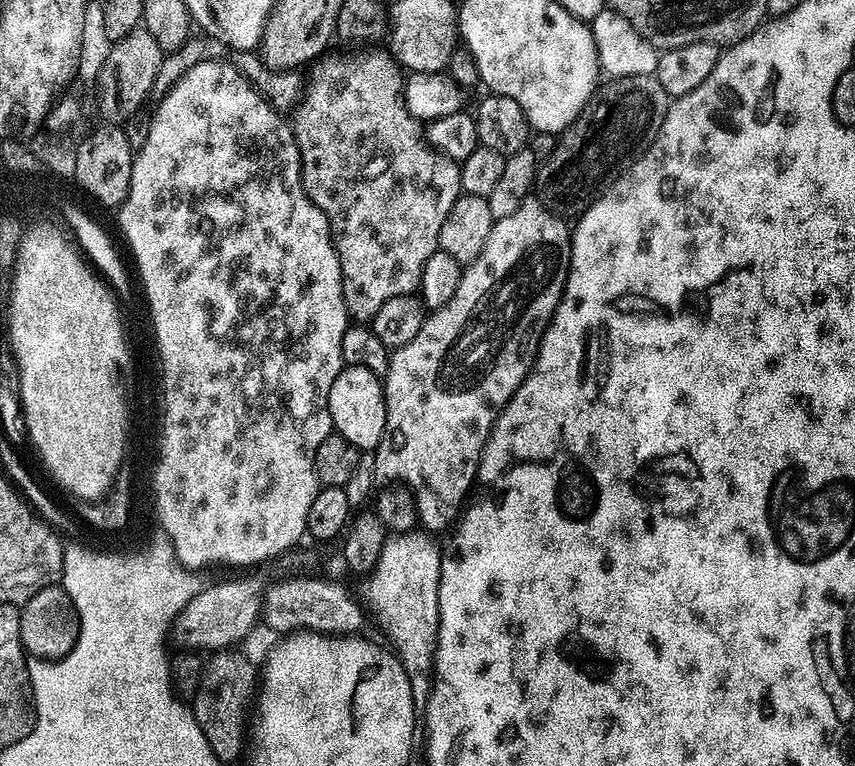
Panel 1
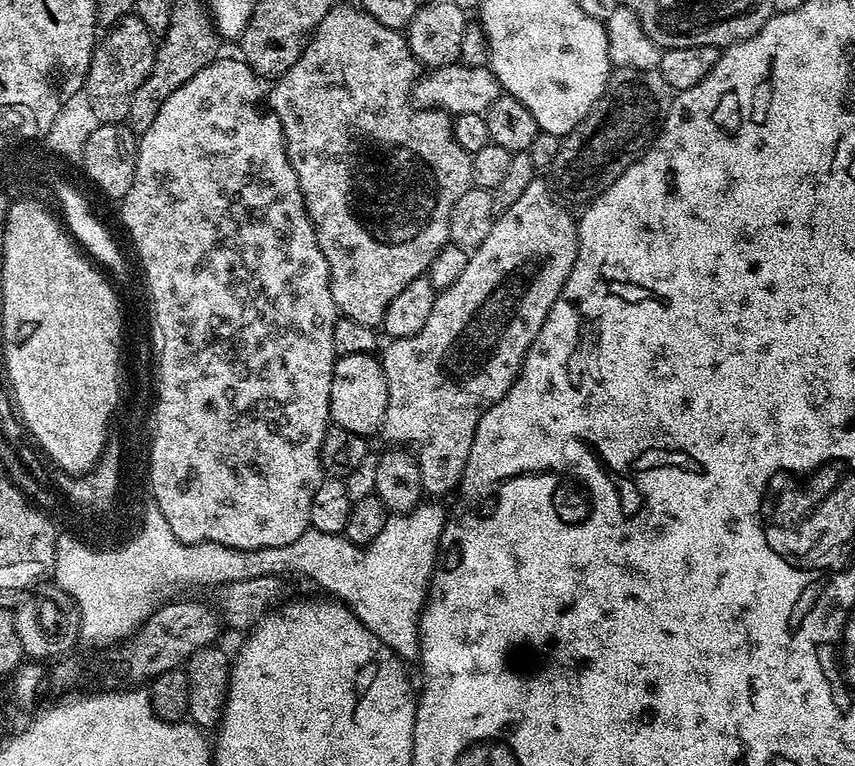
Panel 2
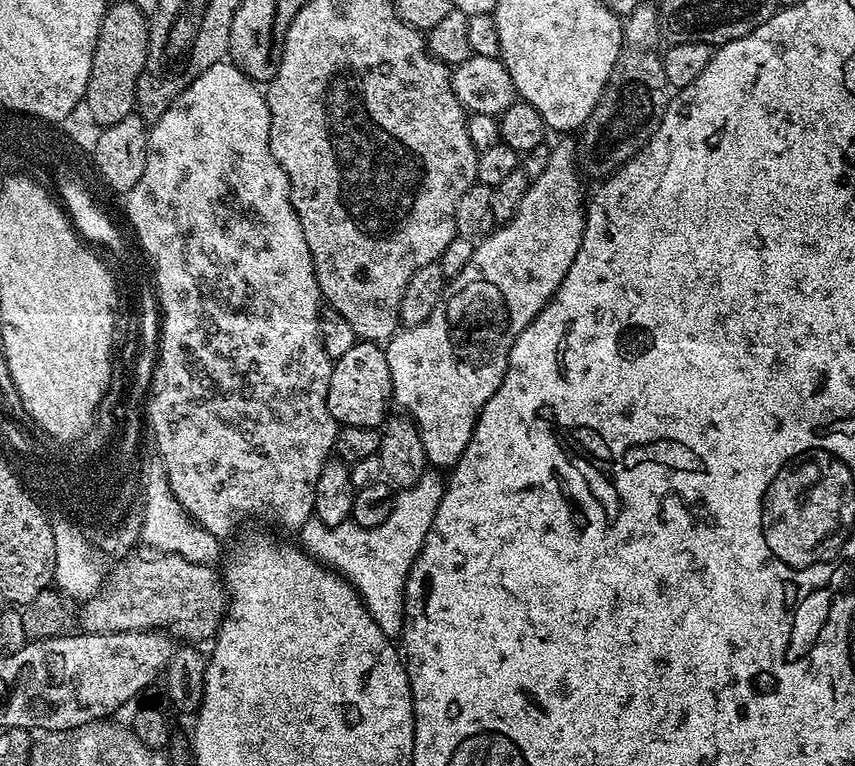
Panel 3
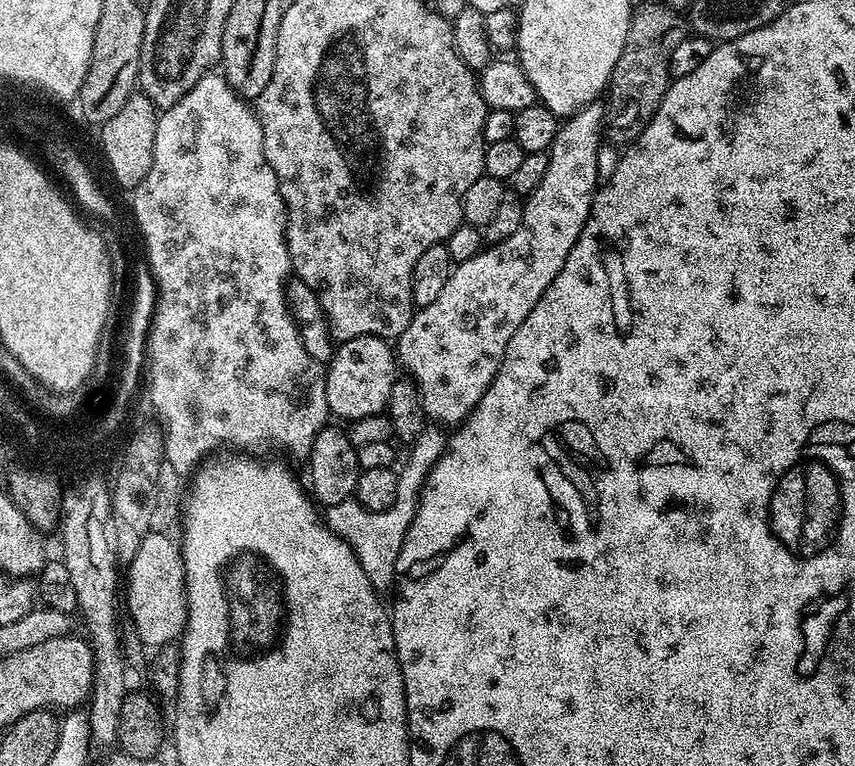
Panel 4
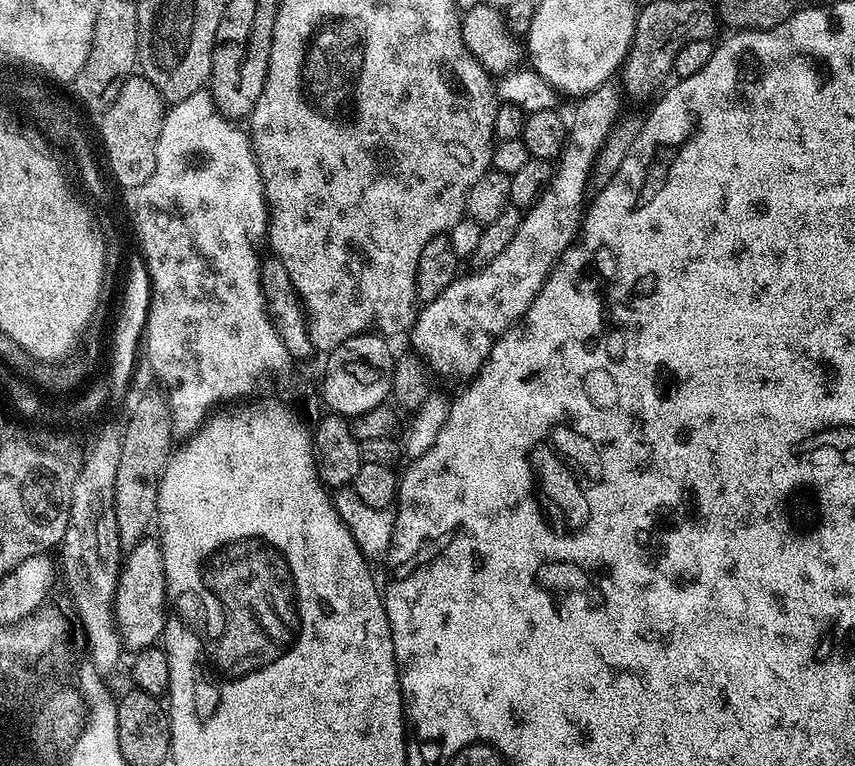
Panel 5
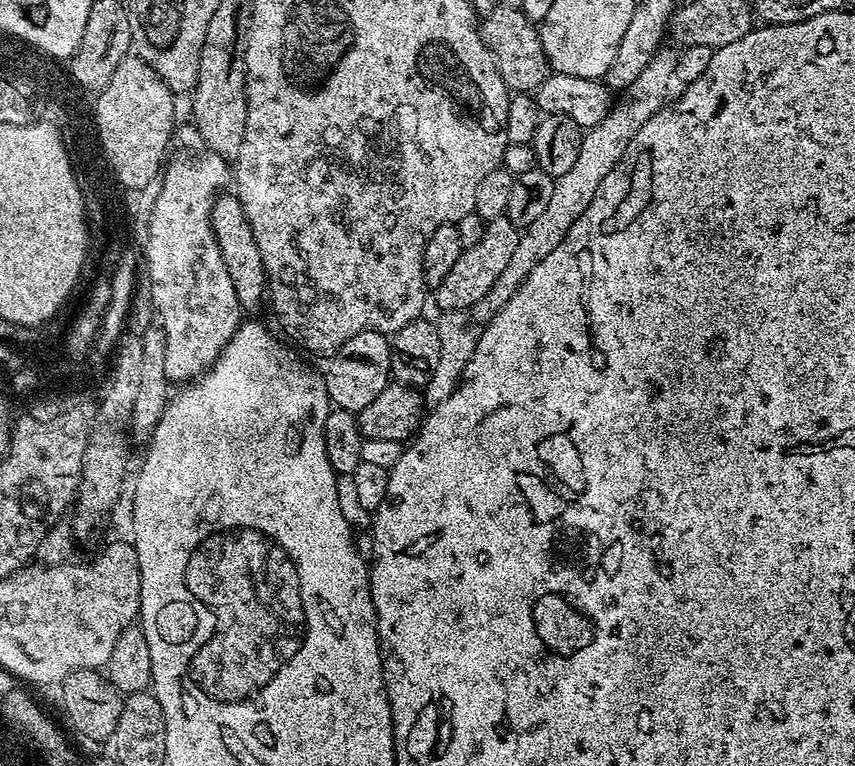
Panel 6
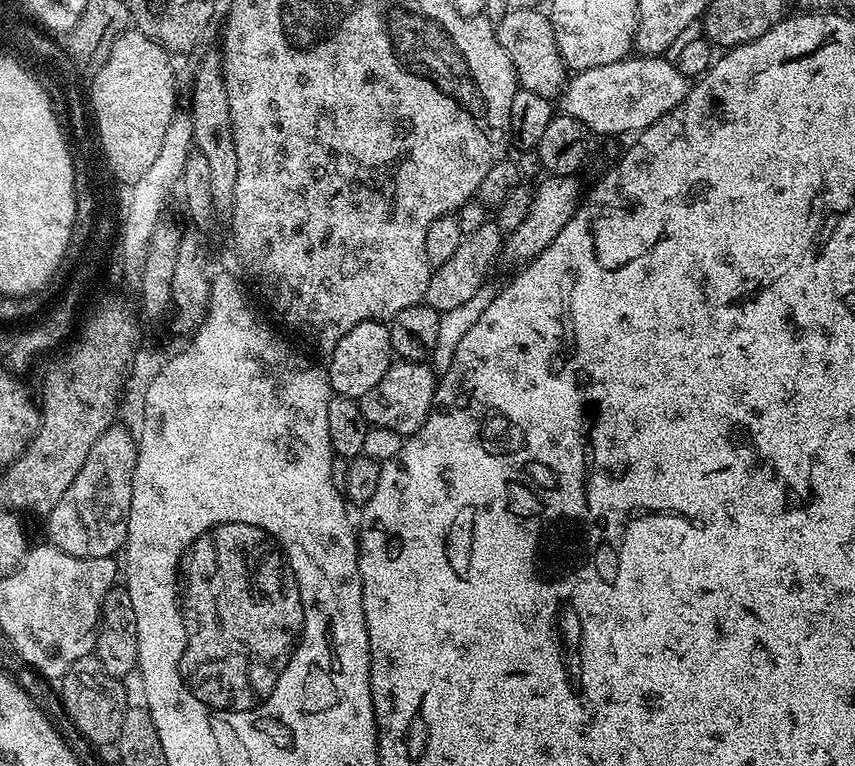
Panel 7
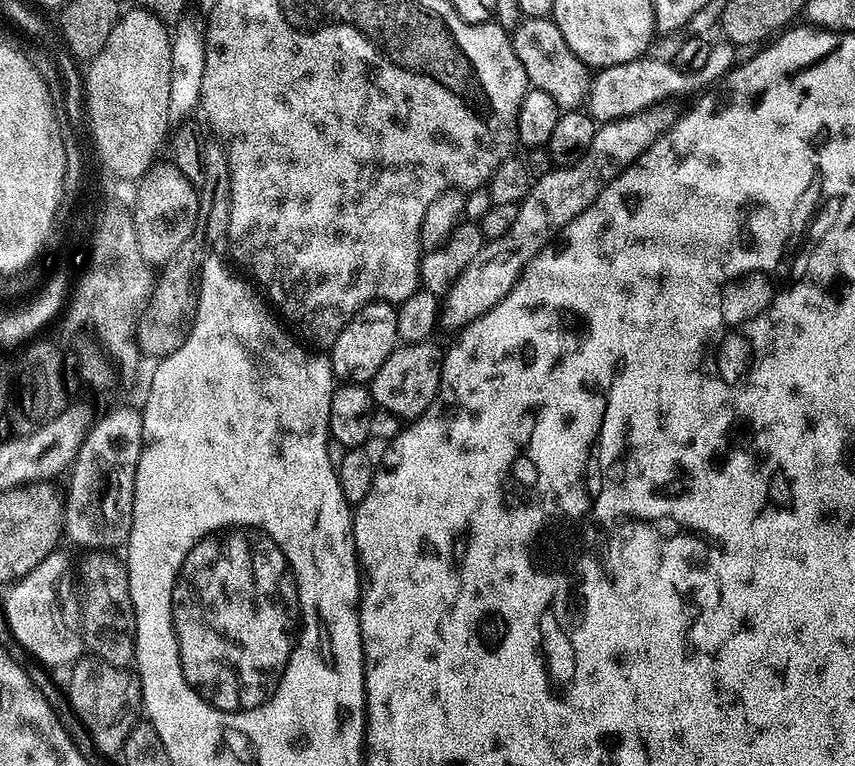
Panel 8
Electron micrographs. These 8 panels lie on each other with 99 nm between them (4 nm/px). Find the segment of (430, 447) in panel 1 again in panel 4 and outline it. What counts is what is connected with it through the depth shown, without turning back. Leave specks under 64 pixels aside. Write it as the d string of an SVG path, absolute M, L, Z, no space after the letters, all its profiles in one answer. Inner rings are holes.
M593 102L561 123L547 151L549 166L537 188L524 200L524 213L518 230L514 230L510 238L485 247L474 258L455 265L446 286L442 286L442 294L438 294L438 299L430 302L430 306L419 309L410 326L406 326L404 333L395 341L395 355L403 371L405 368L409 372L405 373L420 391L424 415L429 421L459 426L468 419L482 394L486 394L490 382L494 382L506 354L506 346L510 338L514 338L514 330L526 322L526 314L534 310L538 298L546 294L550 282L558 278L558 270L562 270L566 258L570 258L570 250L574 250L574 242L578 242L588 221L592 198L598 187L598 150L606 123L604 109L603 103Z

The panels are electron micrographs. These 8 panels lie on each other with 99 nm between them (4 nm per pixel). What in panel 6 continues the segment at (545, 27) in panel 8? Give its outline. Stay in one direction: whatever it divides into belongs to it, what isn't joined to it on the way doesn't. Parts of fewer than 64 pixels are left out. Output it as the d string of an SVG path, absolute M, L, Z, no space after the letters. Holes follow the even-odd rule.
M497 6L483 17L479 25L480 37L486 42L490 54L494 54L494 62L498 66L498 74L502 74L502 82L513 92L535 93L538 86L548 77L549 67L546 54L542 50L540 29L520 8Z

